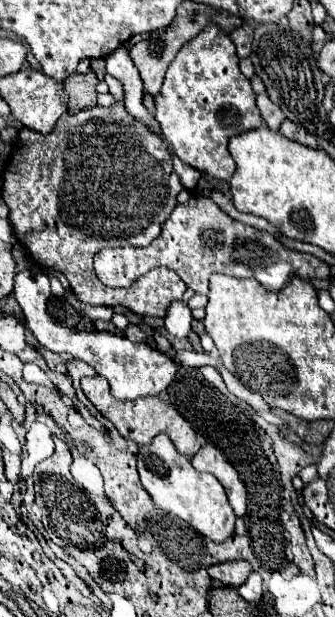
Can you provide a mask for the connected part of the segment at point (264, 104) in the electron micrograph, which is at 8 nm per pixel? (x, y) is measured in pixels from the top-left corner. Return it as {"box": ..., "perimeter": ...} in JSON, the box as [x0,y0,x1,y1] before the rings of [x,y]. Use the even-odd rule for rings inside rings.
{"box":[256,92,284,130],"perimeter":[[[264,92],[258,94],[256,106],[258,106],[260,116],[262,116],[262,120],[266,122],[266,126],[272,128],[272,130],[278,130],[280,124],[282,124],[282,120],[284,120],[284,114],[282,114],[282,110],[280,110],[276,104],[272,104],[272,102],[268,100],[268,94],[264,94]]]}

